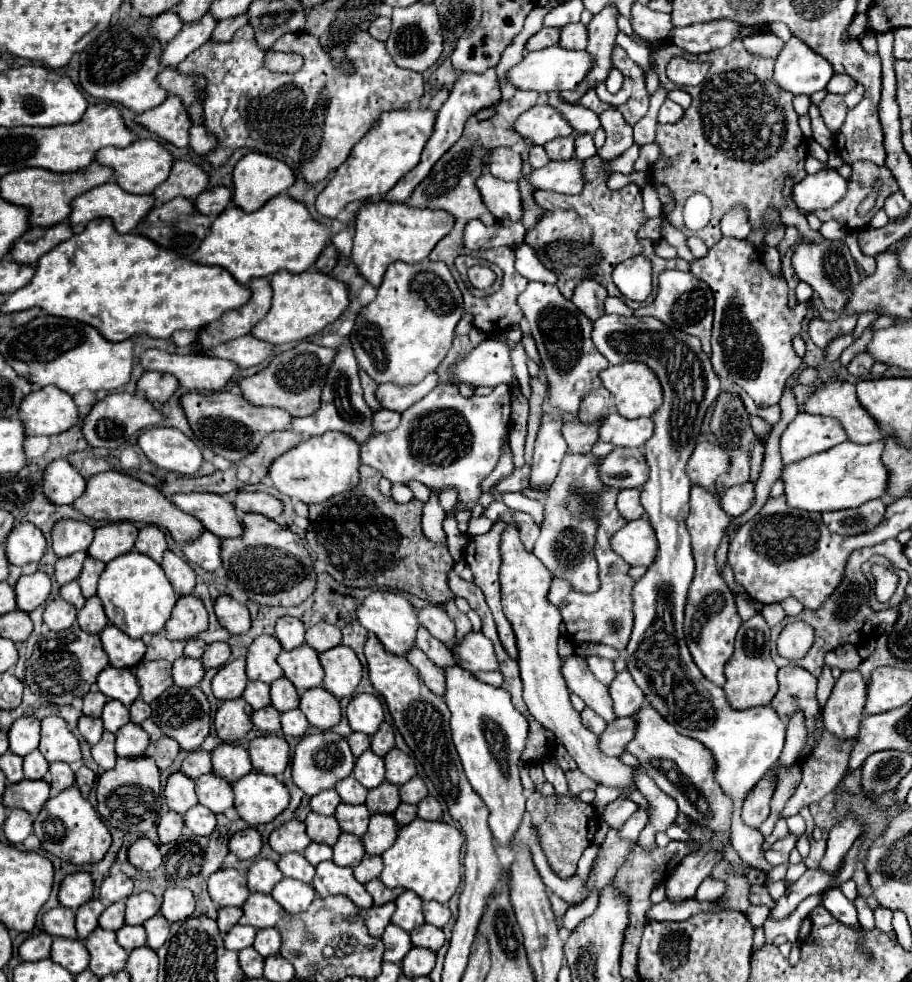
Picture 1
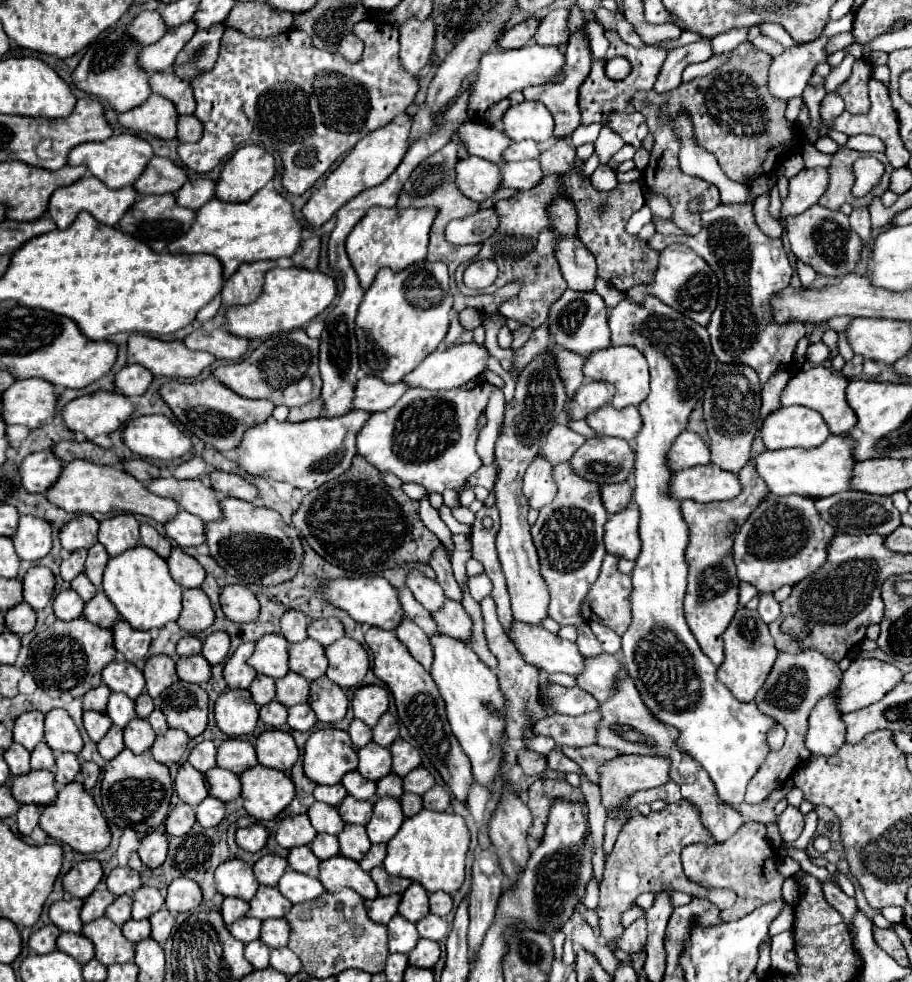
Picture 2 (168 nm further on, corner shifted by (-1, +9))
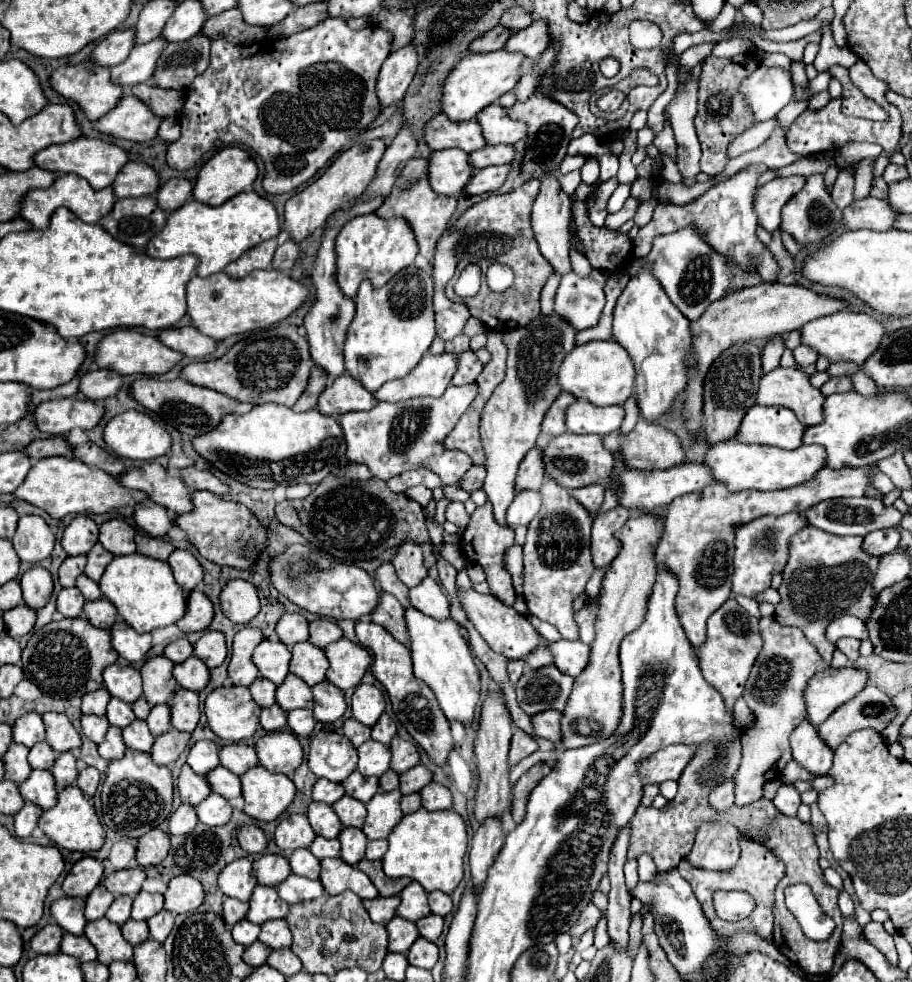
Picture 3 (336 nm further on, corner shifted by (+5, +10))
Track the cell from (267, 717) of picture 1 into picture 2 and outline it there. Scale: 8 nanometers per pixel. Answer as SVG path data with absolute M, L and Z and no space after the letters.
M273 700L271 704L259 708L259 718L271 728L281 728L287 720L287 708L283 704L279 704L277 700Z

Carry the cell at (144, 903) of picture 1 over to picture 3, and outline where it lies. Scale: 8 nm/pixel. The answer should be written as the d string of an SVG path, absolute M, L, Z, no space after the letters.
M139 891L139 895L137 895L135 901L133 901L131 917L133 917L133 919L141 919L141 921L147 921L147 919L153 917L155 913L159 913L161 909L163 909L163 895Z

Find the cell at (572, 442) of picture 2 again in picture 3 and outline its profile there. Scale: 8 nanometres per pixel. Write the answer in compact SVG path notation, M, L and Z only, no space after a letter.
M533 447L521 461L517 479L515 479L515 491L539 491L543 485L543 459L541 459L541 447Z

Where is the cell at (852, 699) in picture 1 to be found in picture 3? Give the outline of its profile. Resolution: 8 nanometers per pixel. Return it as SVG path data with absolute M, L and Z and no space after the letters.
M803 721L791 733L791 751L793 761L797 761L805 771L813 775L827 775L833 751L817 737L817 731L809 721Z

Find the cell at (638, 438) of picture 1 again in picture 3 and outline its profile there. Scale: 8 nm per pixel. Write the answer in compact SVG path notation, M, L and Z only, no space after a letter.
M573 401L565 411L565 425L571 433L595 433L607 435L623 423L623 407L609 405L597 407L587 401Z

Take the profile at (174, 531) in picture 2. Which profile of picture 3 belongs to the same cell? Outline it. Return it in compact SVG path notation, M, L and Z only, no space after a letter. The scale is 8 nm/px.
M151 499L137 503L133 521L153 537L161 537L173 527L173 517L169 517L167 511L163 507L157 507L157 503L153 503Z

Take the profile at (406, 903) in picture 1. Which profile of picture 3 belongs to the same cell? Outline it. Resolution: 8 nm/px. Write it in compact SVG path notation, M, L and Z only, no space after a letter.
M411 881L405 887L405 891L401 891L401 905L397 909L397 915L407 921L417 921L429 913L431 913L431 909L427 905L425 889L417 881Z

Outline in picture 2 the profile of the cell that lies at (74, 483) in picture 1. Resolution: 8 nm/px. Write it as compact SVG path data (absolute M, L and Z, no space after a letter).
M51 450L33 452L21 464L21 482L29 492L47 492L59 480L63 464Z

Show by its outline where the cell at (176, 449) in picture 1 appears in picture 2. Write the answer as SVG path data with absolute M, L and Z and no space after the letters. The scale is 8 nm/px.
M139 416L123 432L125 444L141 458L175 460L191 452L193 444L167 416Z

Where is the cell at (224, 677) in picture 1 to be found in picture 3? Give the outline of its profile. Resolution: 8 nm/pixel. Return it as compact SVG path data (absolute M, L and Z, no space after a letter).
M243 627L235 639L233 639L233 647L231 647L231 661L229 661L229 677L235 685L243 685L249 687L257 677L259 671L253 665L253 649L265 639L263 631L257 627Z

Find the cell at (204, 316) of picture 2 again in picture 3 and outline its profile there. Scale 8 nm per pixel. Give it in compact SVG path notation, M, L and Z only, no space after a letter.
M243 191L241 195L235 195L219 207L207 207L191 199L189 203L169 213L165 227L151 239L145 253L153 259L175 259L181 255L195 255L199 259L197 275L209 277L213 273L223 271L225 265L241 257L257 243L277 237L279 231L281 225L277 221L275 207L267 199L259 197L255 191Z

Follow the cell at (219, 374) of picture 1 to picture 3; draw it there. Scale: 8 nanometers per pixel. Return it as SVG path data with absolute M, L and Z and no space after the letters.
M117 329L105 335L99 341L95 353L95 363L99 369L109 369L119 375L161 375L167 373L171 367L175 367L181 359L183 359L181 353L169 349L157 337L141 335L139 331L133 329Z

